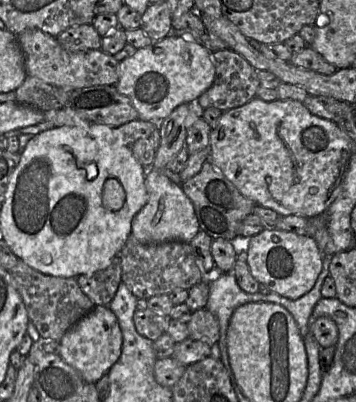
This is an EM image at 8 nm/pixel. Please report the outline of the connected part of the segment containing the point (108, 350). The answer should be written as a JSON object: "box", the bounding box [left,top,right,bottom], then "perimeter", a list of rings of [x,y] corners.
{"box":[60,306,122,384],"perimeter":[[[108,306],[94,308],[71,327],[60,340],[60,357],[73,367],[84,381],[95,384],[117,362],[122,350],[122,332]]]}

